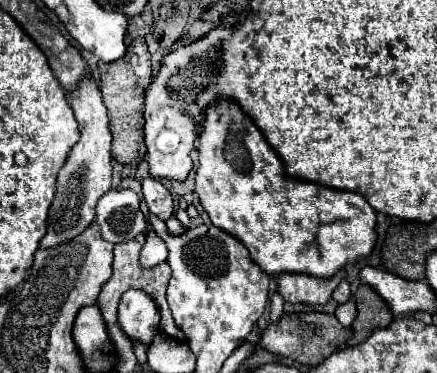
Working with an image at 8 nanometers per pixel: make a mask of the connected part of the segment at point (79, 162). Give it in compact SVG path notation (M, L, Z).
M83 76L75 86L75 92L69 92L71 108L79 122L81 138L71 148L63 168L57 174L57 190L49 208L47 234L41 238L41 248L57 246L65 240L79 236L95 220L97 200L111 190L111 132L107 120L107 108L101 100L101 92L91 76Z

